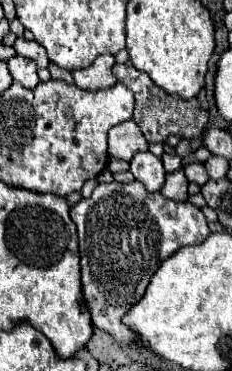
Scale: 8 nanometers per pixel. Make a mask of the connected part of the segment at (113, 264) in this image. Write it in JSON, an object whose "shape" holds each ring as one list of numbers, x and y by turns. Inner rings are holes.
{"shape":[[99,183,89,199,81,199,75,207,71,207,71,219,79,231,79,253,81,253,81,289,85,305,91,313,91,321,95,327,107,331,113,339,121,339,123,343,133,343,135,337,121,323,121,317,143,297,151,275,157,271,163,259,173,255,177,249,185,245,199,245,209,237,209,227,201,209,191,205,189,201,177,203,165,199,161,193,149,193,143,183]]}

